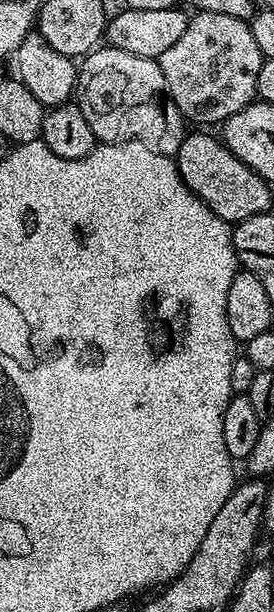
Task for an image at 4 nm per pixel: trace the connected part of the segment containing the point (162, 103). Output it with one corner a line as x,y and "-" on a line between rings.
111,46
97,47
79,61
74,100
82,110
82,118
90,122
90,130
94,130
101,144
135,142
163,156
175,157
178,146
184,141
186,121
168,94
166,78
156,60
147,60

